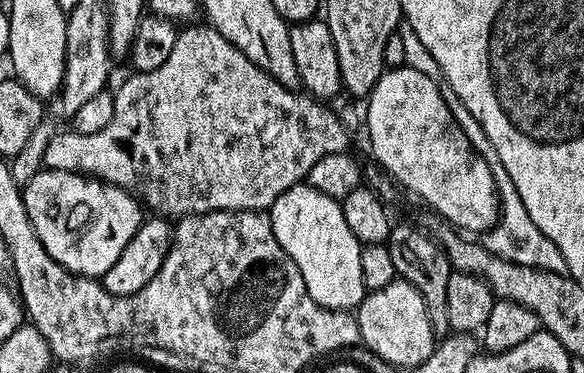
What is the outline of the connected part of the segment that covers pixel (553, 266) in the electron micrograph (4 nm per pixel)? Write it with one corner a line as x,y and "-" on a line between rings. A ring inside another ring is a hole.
401,20
398,31
402,35
402,44
406,51
404,65
414,71
422,71
422,75
426,75
426,79
434,82
434,87
438,87
446,107
450,107
450,115
454,115
458,127
462,127
466,139
472,144
472,150
484,160
486,167
490,167
490,171
494,175
496,194
500,200
500,217
496,220
496,224
483,234
482,244
491,253
510,263
518,263
522,267
534,267
551,273
567,274
568,268
566,267
566,259
562,259
562,251
558,247
554,247
554,243
550,243
550,239
546,239
546,235
542,235
542,231
538,231
534,219
530,219
530,211
526,211
526,203
522,203
522,195
518,195
518,187
514,187
514,179
510,179
506,167
502,167
502,159
498,159
498,151
494,151
494,143
490,143
486,131
482,131
482,123
478,123
478,119
474,119
474,115
470,115
466,103
462,103
462,99
458,99
458,91
454,91
454,87
450,87
446,75
442,75
442,67
438,67
438,59
434,59
434,55
430,55
430,51
426,51
422,39
418,39
418,34
415,33
414,27
410,27
408,21

